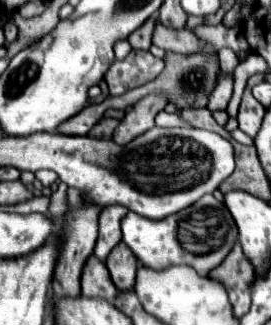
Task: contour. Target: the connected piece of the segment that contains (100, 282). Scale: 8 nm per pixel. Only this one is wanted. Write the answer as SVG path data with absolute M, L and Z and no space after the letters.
M91 255L89 263L85 263L85 275L81 275L81 293L85 297L103 297L107 301L117 297L117 287L113 287L105 263L95 255Z

